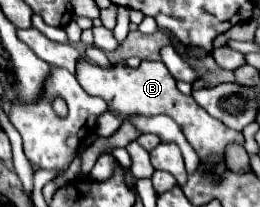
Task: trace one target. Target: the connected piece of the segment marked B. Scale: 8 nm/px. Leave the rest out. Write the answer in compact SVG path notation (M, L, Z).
M80 58L76 64L76 78L88 94L104 98L104 102L108 104L108 112L116 116L122 116L122 114L130 114L130 116L138 114L148 118L158 114L170 116L182 128L186 140L192 144L200 160L210 160L212 156L222 158L226 154L226 146L244 144L242 132L236 132L224 126L220 120L212 118L204 108L200 108L192 96L182 94L176 86L176 80L168 72L168 68L164 68L162 62L142 62L138 68L112 66L106 70Z

